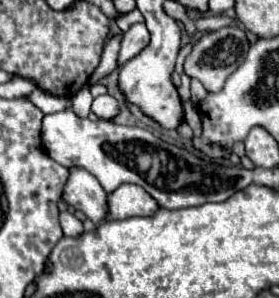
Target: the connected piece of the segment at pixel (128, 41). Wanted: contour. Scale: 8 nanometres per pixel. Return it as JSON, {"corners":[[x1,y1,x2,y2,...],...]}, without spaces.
{"corners":[[144,23,132,25,122,37,122,47,118,53,118,65,124,65,128,59,138,55,146,47,146,41,150,41,150,33,148,33,146,25]]}

